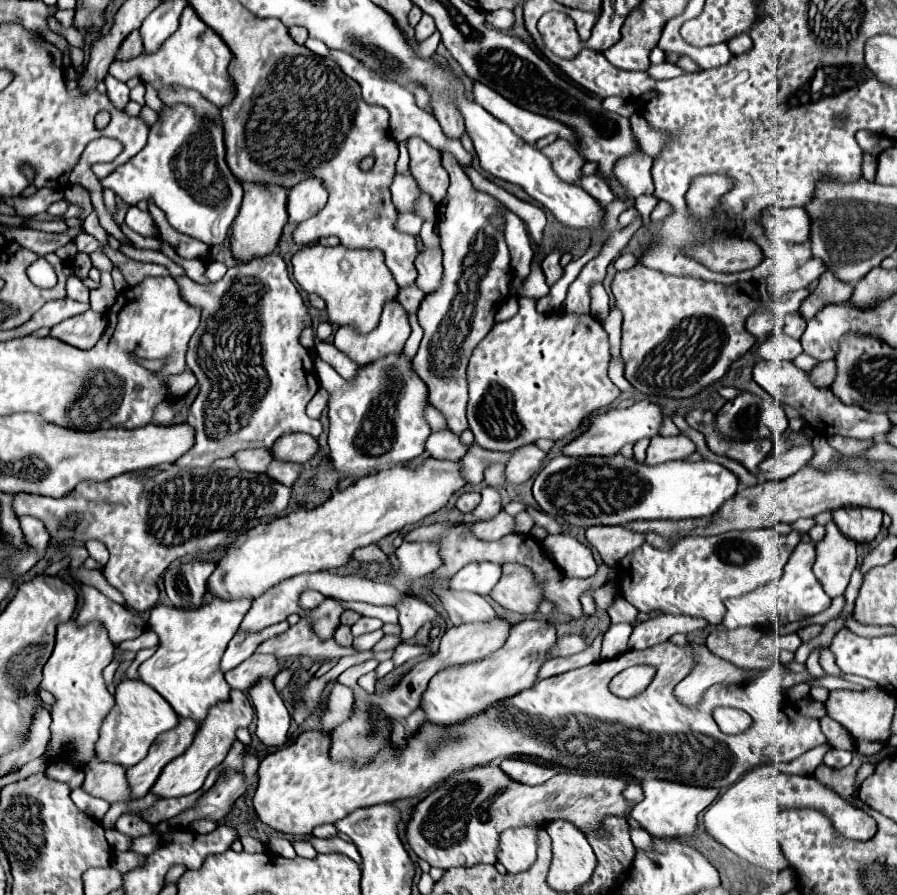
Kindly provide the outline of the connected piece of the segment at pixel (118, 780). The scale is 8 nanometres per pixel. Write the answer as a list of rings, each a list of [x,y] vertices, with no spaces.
[[[91,760],[91,768],[89,768],[89,764],[85,764],[83,772],[85,772],[83,790],[87,794],[107,800],[111,804],[133,800],[126,779],[126,769],[123,766]]]

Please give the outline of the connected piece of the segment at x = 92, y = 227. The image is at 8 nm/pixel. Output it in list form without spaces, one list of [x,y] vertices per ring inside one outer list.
[[[91,212],[91,214],[87,216],[87,220],[85,220],[85,224],[83,224],[83,230],[85,230],[85,232],[89,232],[89,234],[95,234],[95,238],[97,238],[97,240],[101,240],[101,242],[107,242],[107,240],[105,240],[107,232],[101,228],[101,224],[99,224],[99,220],[97,220],[97,214],[95,214],[95,212]]]

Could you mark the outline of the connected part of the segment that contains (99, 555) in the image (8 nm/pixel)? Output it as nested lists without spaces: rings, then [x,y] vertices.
[[[87,540],[85,542],[85,548],[87,548],[87,552],[89,552],[89,556],[91,558],[95,558],[99,564],[107,564],[107,560],[109,560],[109,550],[107,550],[107,546],[103,544],[103,542],[99,542],[99,540]]]

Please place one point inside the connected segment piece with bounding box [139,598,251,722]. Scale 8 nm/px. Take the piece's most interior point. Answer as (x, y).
(185, 670)

